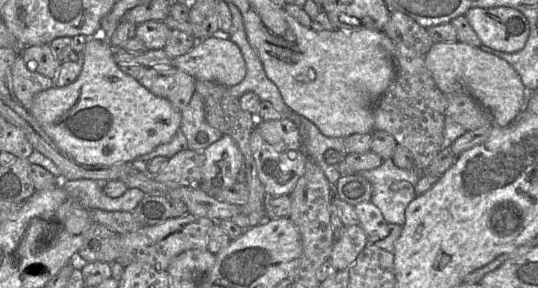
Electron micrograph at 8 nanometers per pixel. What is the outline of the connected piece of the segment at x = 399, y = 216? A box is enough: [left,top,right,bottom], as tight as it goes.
[359,158,420,225]

